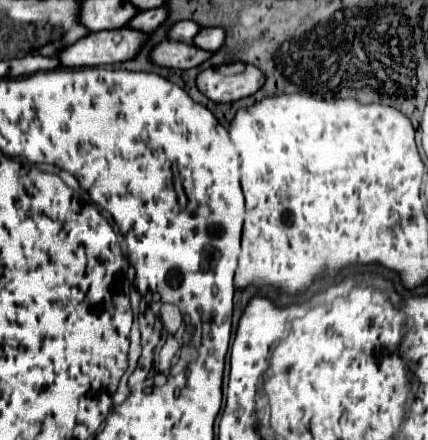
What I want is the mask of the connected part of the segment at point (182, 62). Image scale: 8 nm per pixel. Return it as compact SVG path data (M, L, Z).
M161 42L159 46L153 48L151 58L155 64L159 66L167 66L167 68L195 68L203 62L207 62L213 56L213 52L205 52L201 48L197 48L195 44L187 44L187 42Z

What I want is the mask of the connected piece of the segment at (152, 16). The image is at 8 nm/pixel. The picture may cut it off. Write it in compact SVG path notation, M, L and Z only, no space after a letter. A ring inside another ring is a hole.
M165 6L153 8L153 10L143 10L131 20L129 28L137 28L143 32L155 32L167 20L167 16L169 16L169 8L165 8Z

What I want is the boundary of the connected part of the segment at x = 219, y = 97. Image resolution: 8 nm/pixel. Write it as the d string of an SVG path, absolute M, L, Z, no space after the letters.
M247 66L243 74L221 76L213 68L207 68L197 76L197 88L213 102L235 102L239 98L255 94L265 84L265 72Z

